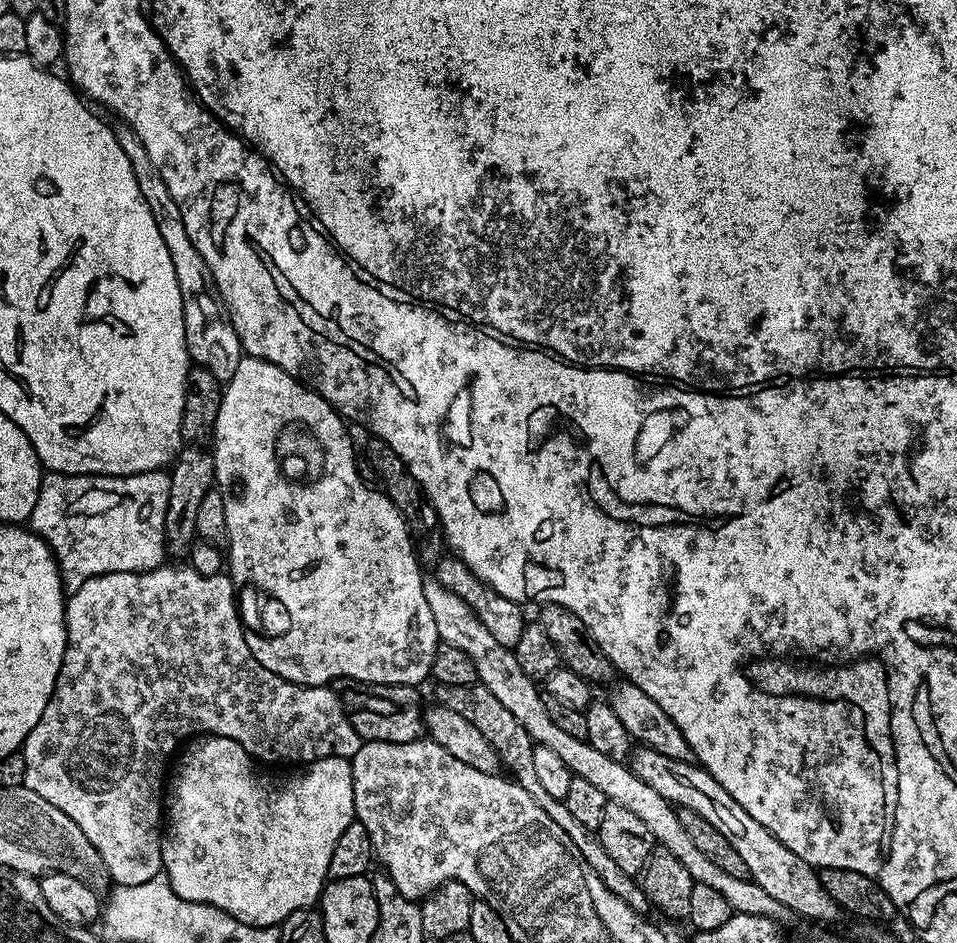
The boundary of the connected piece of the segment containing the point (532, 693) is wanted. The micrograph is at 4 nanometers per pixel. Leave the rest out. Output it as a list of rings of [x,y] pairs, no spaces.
[[[428,574],[424,576],[424,593],[426,603],[430,605],[430,614],[434,614],[434,626],[438,626],[440,642],[454,646],[469,656],[474,662],[478,683],[490,690],[490,693],[518,718],[536,744],[546,746],[546,750],[554,750],[554,754],[558,754],[558,758],[566,762],[573,777],[580,776],[596,789],[602,790],[608,802],[626,806],[626,810],[631,810],[644,823],[646,830],[650,830],[653,841],[659,847],[670,850],[670,854],[674,854],[674,858],[678,858],[678,862],[682,862],[682,866],[690,870],[693,882],[718,890],[718,894],[722,894],[722,898],[730,902],[733,913],[758,914],[777,922],[789,919],[790,913],[782,906],[782,902],[770,898],[770,894],[766,894],[766,890],[762,890],[762,886],[758,886],[751,878],[734,878],[734,874],[726,874],[722,866],[714,866],[710,858],[705,858],[698,846],[694,846],[694,842],[686,835],[680,821],[680,813],[672,801],[662,798],[658,790],[646,786],[646,782],[642,782],[642,778],[634,774],[625,761],[606,758],[606,754],[594,750],[594,746],[590,746],[587,740],[574,738],[574,734],[566,734],[566,730],[560,729],[546,710],[537,681],[528,676],[522,666],[518,666],[515,651],[502,646],[502,642],[498,642],[498,638],[494,638],[494,634],[490,634],[490,630],[482,626],[475,610],[466,606],[466,602],[462,602],[462,598],[454,594],[454,590],[446,590],[446,586],[442,586],[435,574]]]

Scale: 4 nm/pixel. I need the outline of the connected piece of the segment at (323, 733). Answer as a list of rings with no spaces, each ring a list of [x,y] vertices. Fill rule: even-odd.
[[[161,566],[149,572],[111,572],[95,576],[82,582],[82,586],[75,588],[67,597],[64,617],[66,618],[68,641],[60,673],[56,679],[50,702],[46,702],[46,710],[42,710],[42,718],[38,718],[38,726],[34,726],[34,730],[30,730],[22,749],[26,762],[26,778],[23,787],[34,790],[34,794],[46,798],[46,802],[50,802],[50,806],[58,806],[58,810],[62,810],[62,814],[69,816],[73,822],[78,822],[78,830],[82,830],[82,834],[86,834],[86,838],[90,838],[90,846],[94,846],[98,850],[111,883],[116,886],[138,886],[138,882],[150,882],[150,878],[161,875],[162,793],[166,788],[166,773],[170,768],[168,755],[172,751],[175,753],[181,742],[187,741],[197,734],[225,736],[238,742],[238,746],[242,746],[242,750],[246,750],[253,761],[264,766],[296,763],[300,763],[296,765],[307,766],[313,760],[321,760],[327,756],[351,758],[362,743],[360,736],[354,730],[341,697],[337,693],[335,696],[331,692],[333,690],[331,687],[295,684],[284,680],[278,674],[266,670],[266,666],[262,666],[262,662],[258,662],[258,658],[254,658],[254,654],[250,654],[250,646],[246,646],[244,637],[244,626],[240,622],[238,592],[227,575],[203,576],[190,566],[168,567]]]

